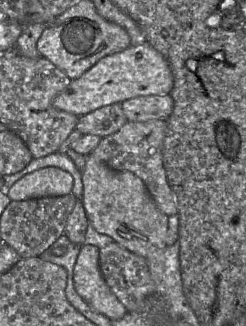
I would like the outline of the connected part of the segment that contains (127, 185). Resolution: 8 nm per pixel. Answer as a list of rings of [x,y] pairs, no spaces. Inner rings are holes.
[[[92,155],[86,157],[86,165],[82,171],[82,202],[89,223],[98,233],[111,237],[121,247],[145,259],[156,251],[165,249],[169,217],[157,208],[144,182],[130,171],[116,171]]]

